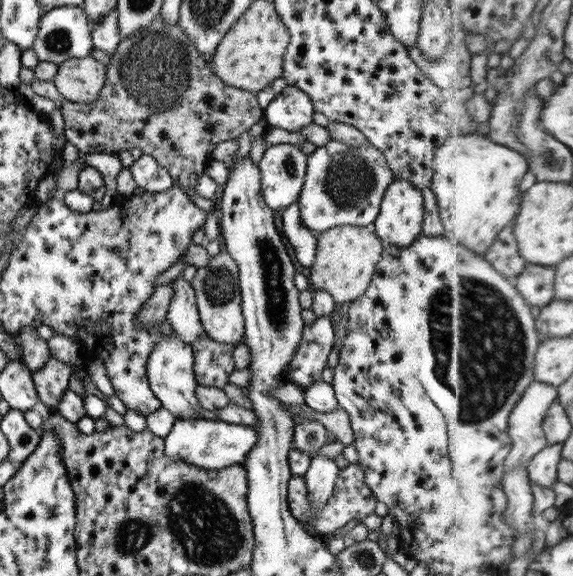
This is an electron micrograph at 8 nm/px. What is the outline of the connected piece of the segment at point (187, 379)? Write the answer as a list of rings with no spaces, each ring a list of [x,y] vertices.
[[[172,333],[158,342],[148,356],[146,364],[146,379],[154,396],[160,400],[162,408],[176,416],[178,420],[197,417],[201,405],[196,399],[197,381],[194,373],[194,354],[190,344],[186,344]]]

